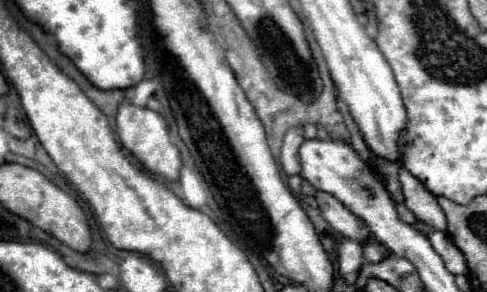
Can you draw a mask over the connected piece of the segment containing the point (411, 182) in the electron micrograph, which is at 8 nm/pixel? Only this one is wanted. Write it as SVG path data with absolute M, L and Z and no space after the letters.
M399 166L399 182L403 188L405 206L417 216L417 220L423 220L445 232L445 214L441 214L437 198L431 192L427 192L423 184L417 178L413 178L403 166Z

